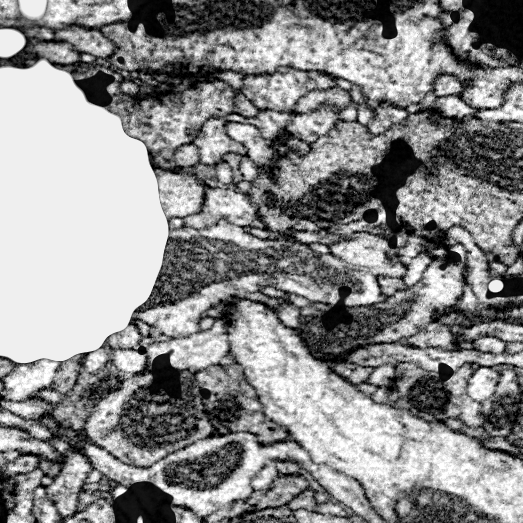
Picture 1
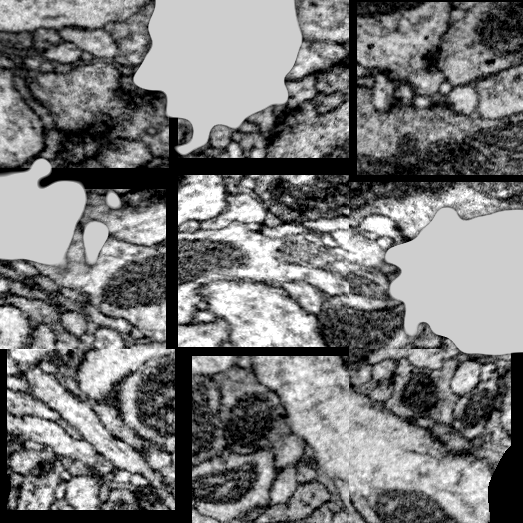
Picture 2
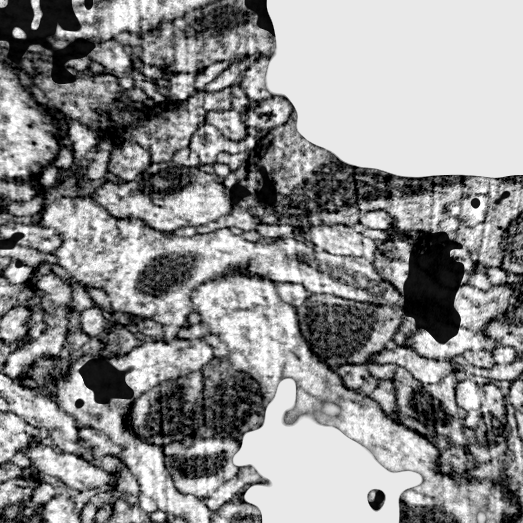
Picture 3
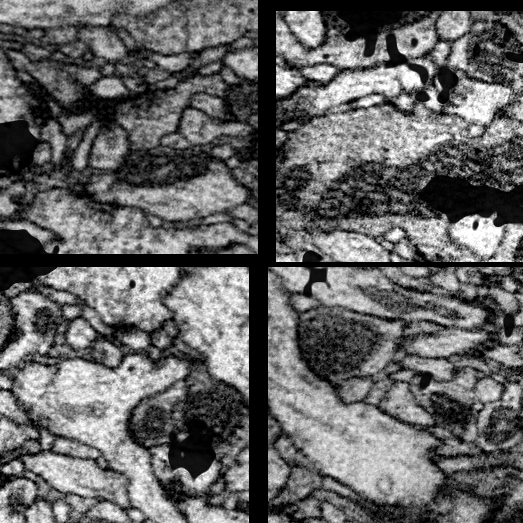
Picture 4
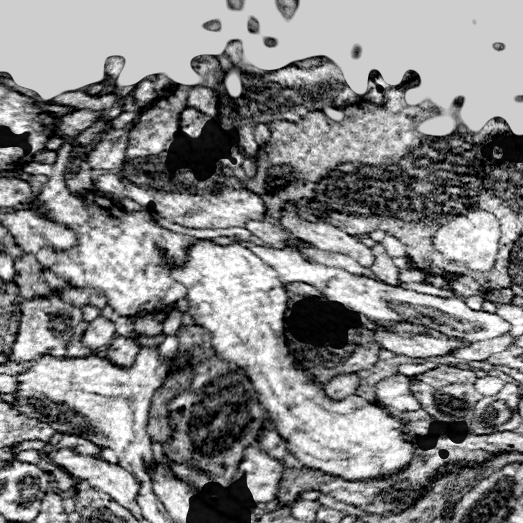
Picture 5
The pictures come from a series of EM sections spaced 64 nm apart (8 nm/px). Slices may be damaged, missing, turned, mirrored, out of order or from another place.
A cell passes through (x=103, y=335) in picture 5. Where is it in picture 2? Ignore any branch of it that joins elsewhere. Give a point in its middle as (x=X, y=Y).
(x=76, y=325)

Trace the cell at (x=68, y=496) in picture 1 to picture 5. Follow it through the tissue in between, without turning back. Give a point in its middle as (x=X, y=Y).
(x=54, y=521)

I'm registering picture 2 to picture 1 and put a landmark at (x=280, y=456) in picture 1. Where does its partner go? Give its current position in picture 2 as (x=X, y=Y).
(x=300, y=469)

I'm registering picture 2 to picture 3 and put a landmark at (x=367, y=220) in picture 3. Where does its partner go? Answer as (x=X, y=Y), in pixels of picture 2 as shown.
(x=374, y=227)

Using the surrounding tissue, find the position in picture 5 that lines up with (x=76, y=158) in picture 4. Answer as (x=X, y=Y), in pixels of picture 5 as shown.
(x=78, y=159)

